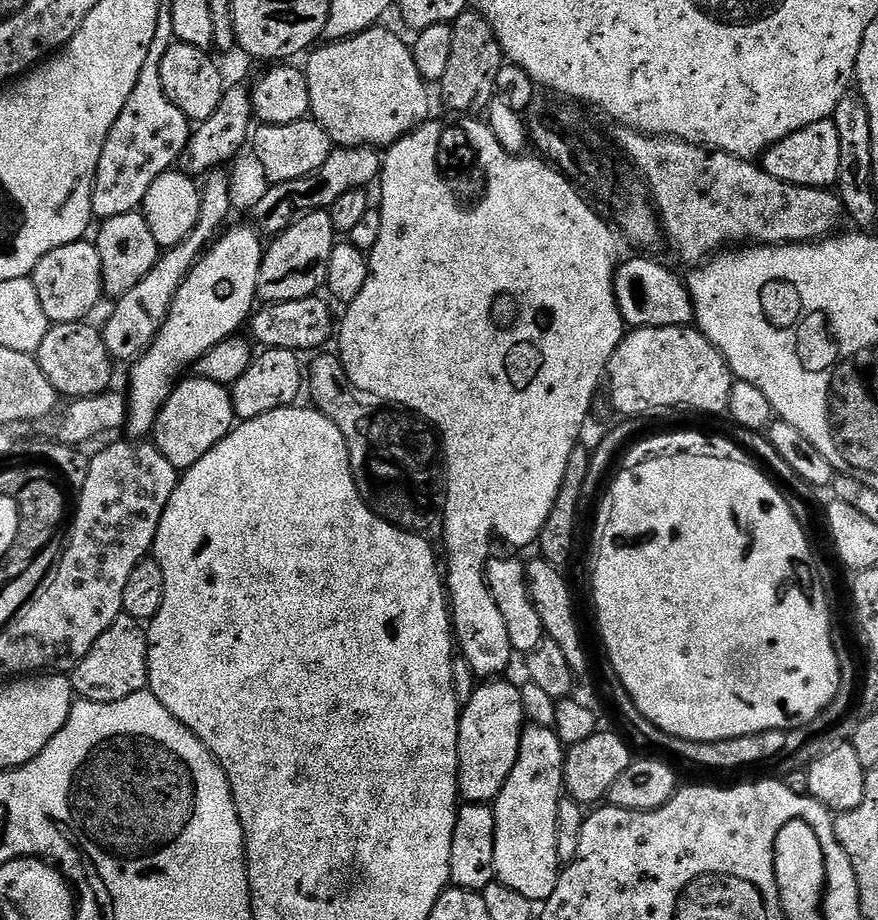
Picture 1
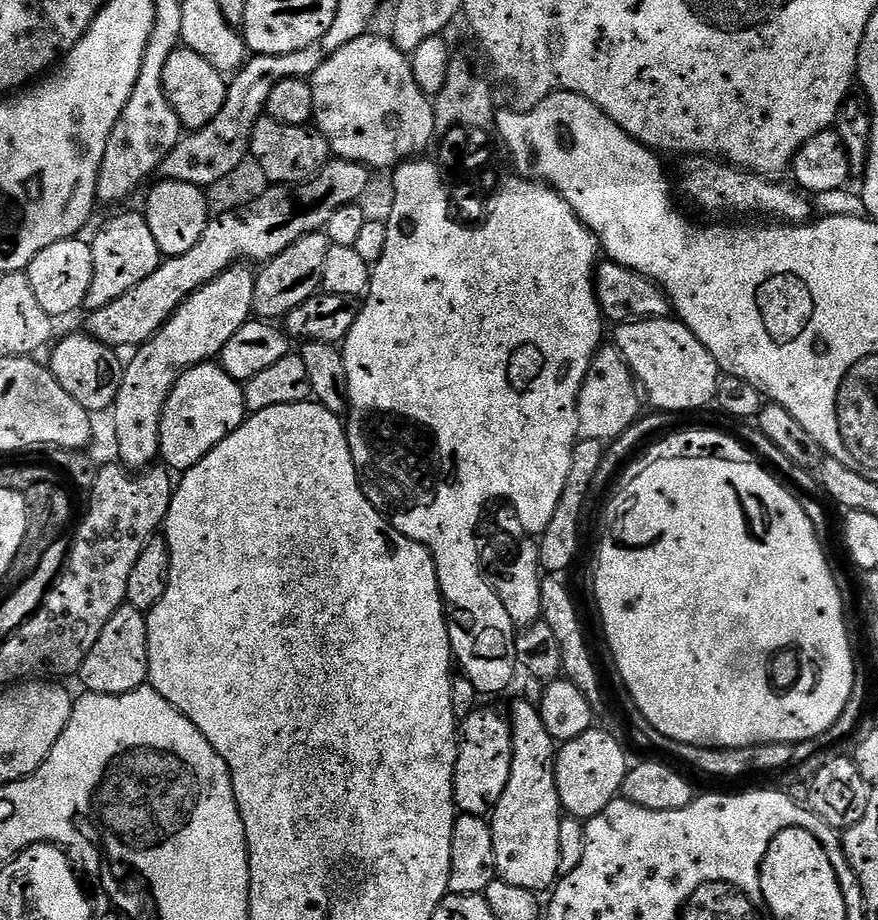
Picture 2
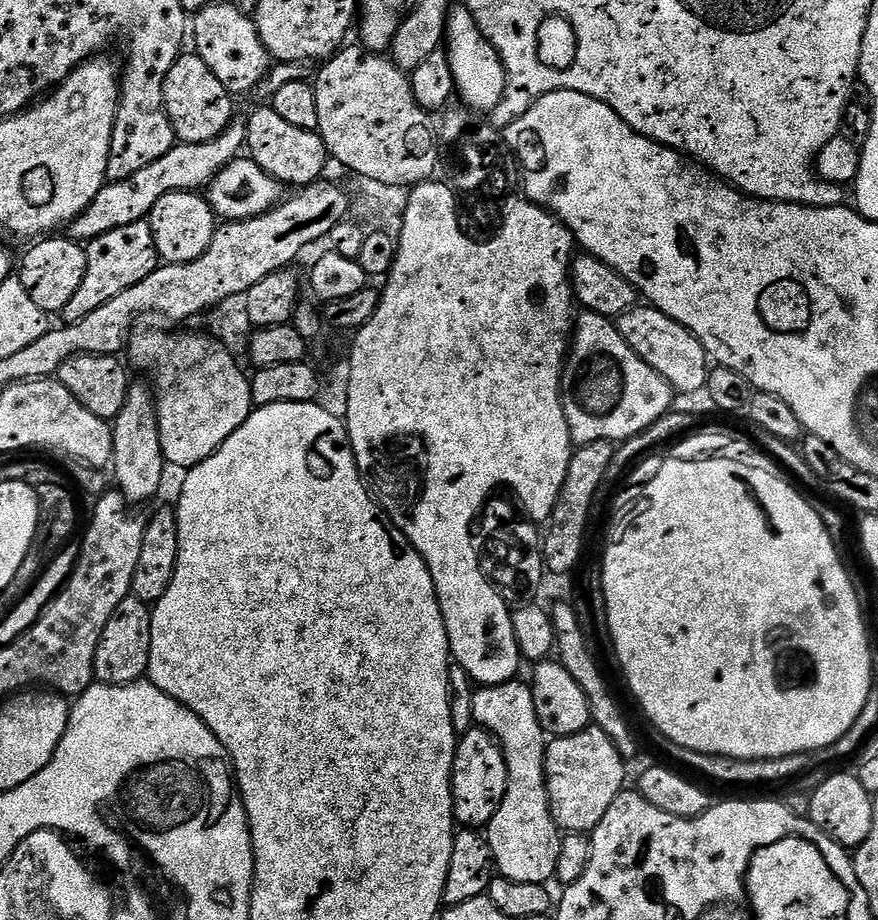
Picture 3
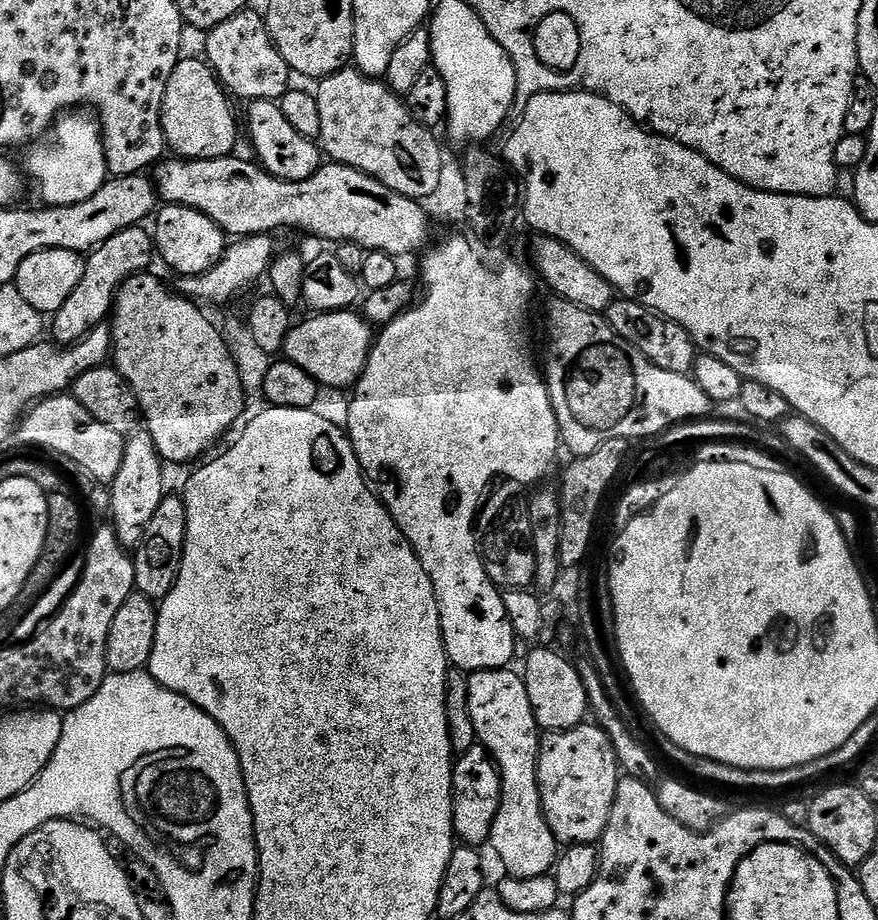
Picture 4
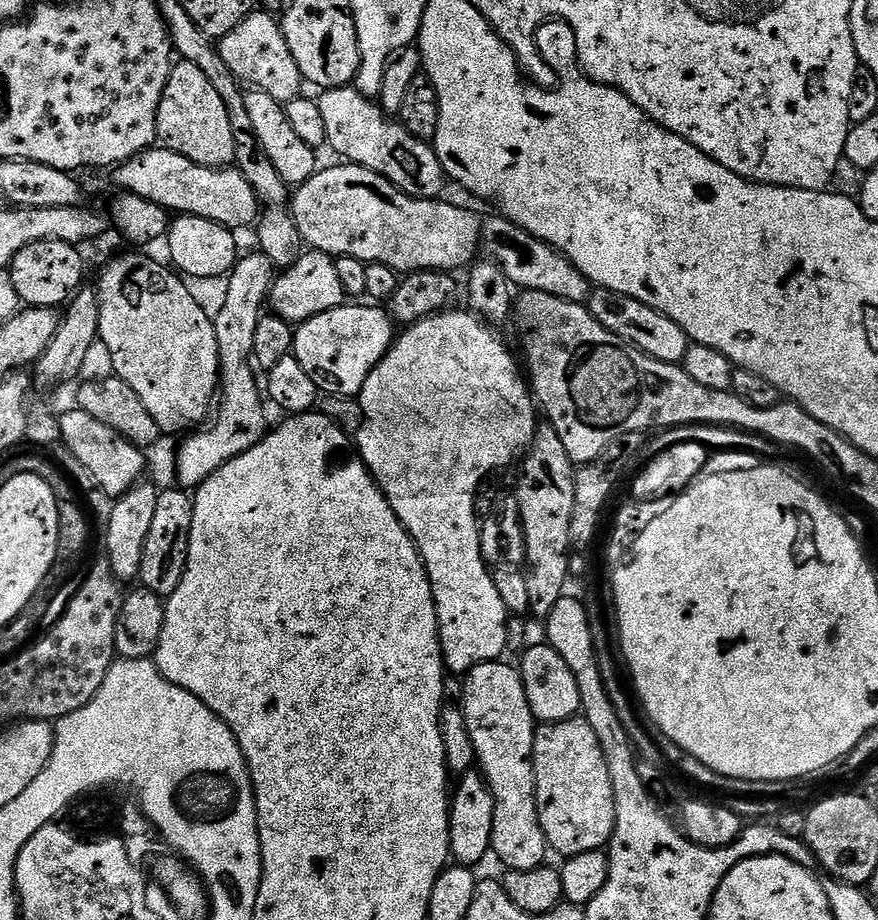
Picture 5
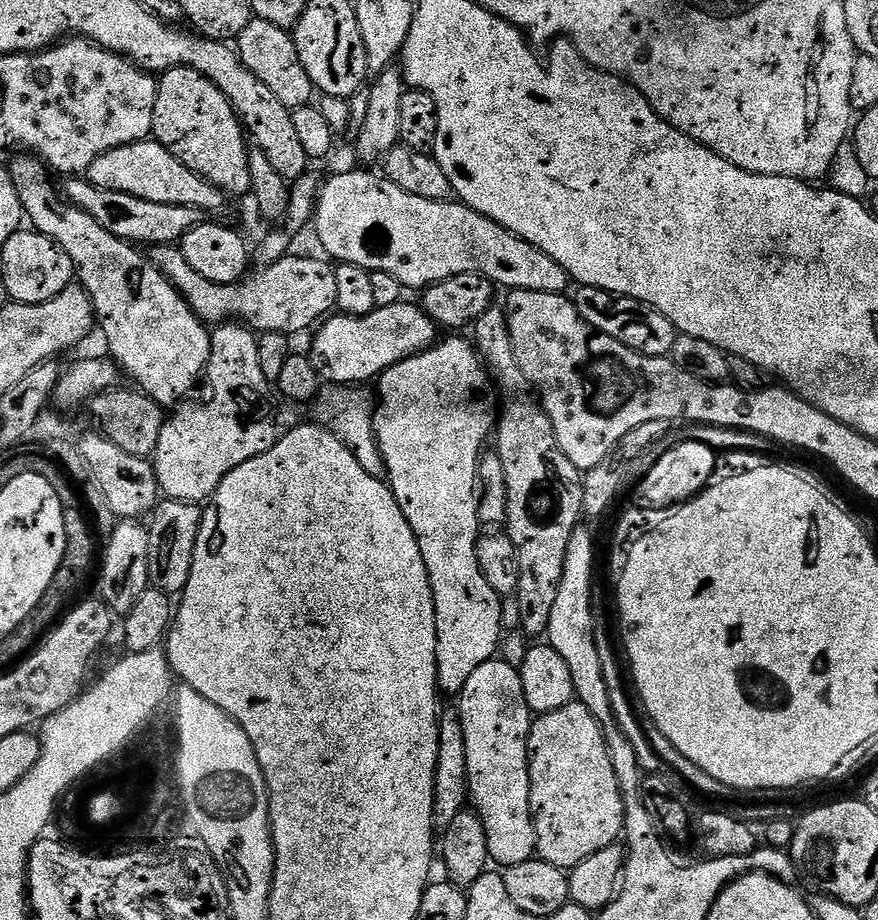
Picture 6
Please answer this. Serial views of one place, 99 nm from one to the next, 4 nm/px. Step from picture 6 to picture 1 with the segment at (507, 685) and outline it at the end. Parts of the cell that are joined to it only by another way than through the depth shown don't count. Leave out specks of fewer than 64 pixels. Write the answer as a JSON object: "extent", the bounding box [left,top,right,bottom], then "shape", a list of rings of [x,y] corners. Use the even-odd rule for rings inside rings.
{"extent":[494,723,566,902],"shape":[[[529,723],[524,729],[518,746],[518,762],[514,762],[514,770],[510,770],[510,778],[506,778],[506,786],[494,801],[496,814],[496,837],[494,838],[494,866],[496,880],[510,886],[510,890],[518,890],[522,898],[530,898],[534,902],[543,902],[554,894],[554,886],[558,886],[558,878],[562,865],[558,858],[558,806],[565,795],[564,786],[564,754],[566,746],[558,738],[555,727]]]}

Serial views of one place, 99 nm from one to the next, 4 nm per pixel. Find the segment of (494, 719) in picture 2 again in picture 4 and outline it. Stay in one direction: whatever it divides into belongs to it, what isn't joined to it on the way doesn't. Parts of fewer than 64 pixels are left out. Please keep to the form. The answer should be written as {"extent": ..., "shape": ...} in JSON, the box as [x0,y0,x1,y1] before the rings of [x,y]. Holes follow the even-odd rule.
{"extent":[452,743,500,849],"shape":[[[480,743],[459,753],[452,766],[452,831],[461,845],[483,849],[492,839],[494,818],[500,805],[500,770]]]}

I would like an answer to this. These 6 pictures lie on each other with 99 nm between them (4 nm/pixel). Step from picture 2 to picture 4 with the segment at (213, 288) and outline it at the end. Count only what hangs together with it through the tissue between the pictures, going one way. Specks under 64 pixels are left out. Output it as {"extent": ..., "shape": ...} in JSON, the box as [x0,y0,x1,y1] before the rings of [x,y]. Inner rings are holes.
{"extent":[110,430,166,550],"shape":[[[137,430],[127,437],[122,454],[122,467],[112,479],[112,510],[110,513],[111,527],[115,528],[118,538],[124,547],[132,550],[144,536],[144,528],[150,526],[150,518],[158,511],[158,502],[166,495],[164,488],[165,461],[161,460],[154,446],[154,438],[146,430]]]}

